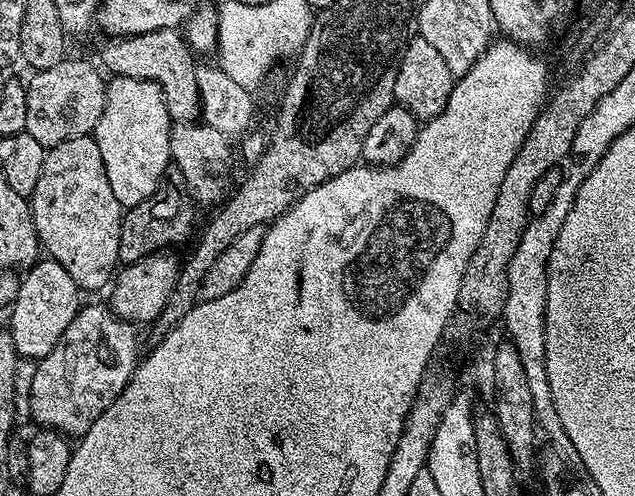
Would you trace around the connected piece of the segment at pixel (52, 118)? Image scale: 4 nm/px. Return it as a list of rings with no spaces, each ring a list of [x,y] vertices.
[[[65,59],[54,67],[35,70],[31,74],[32,78],[27,78],[26,81],[26,127],[24,132],[34,135],[34,139],[38,139],[38,143],[42,143],[45,147],[66,143],[66,139],[95,134],[96,124],[98,119],[102,119],[102,111],[106,103],[106,77],[99,68],[97,69],[88,61]]]

